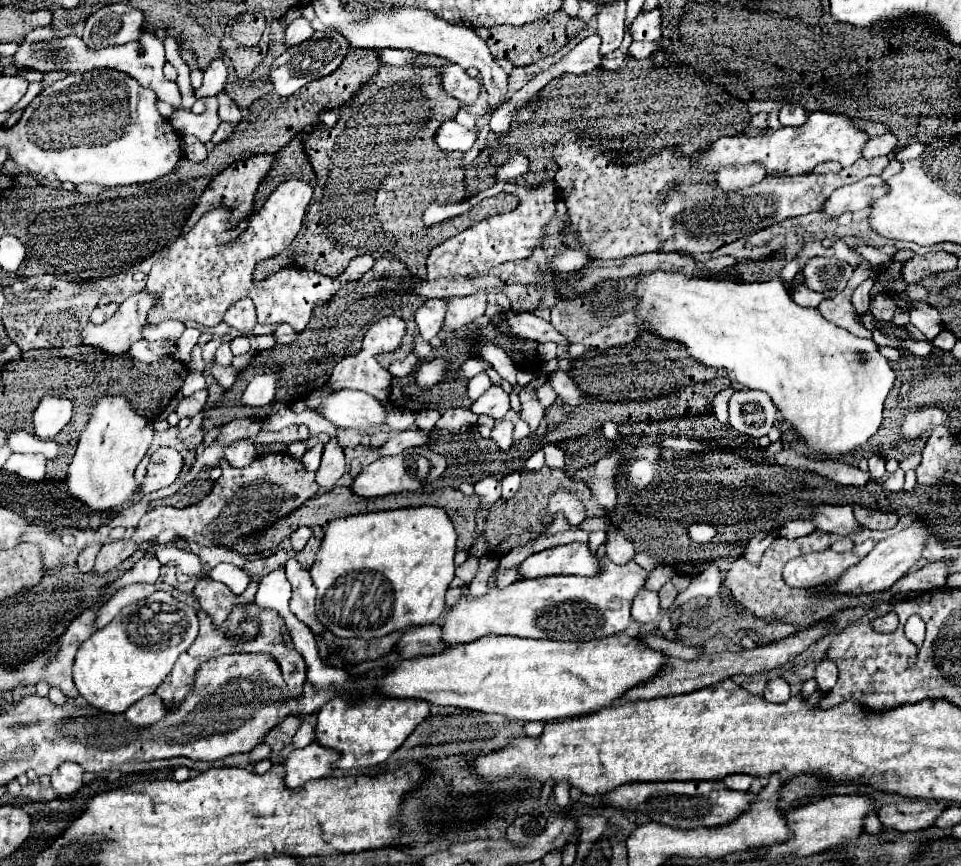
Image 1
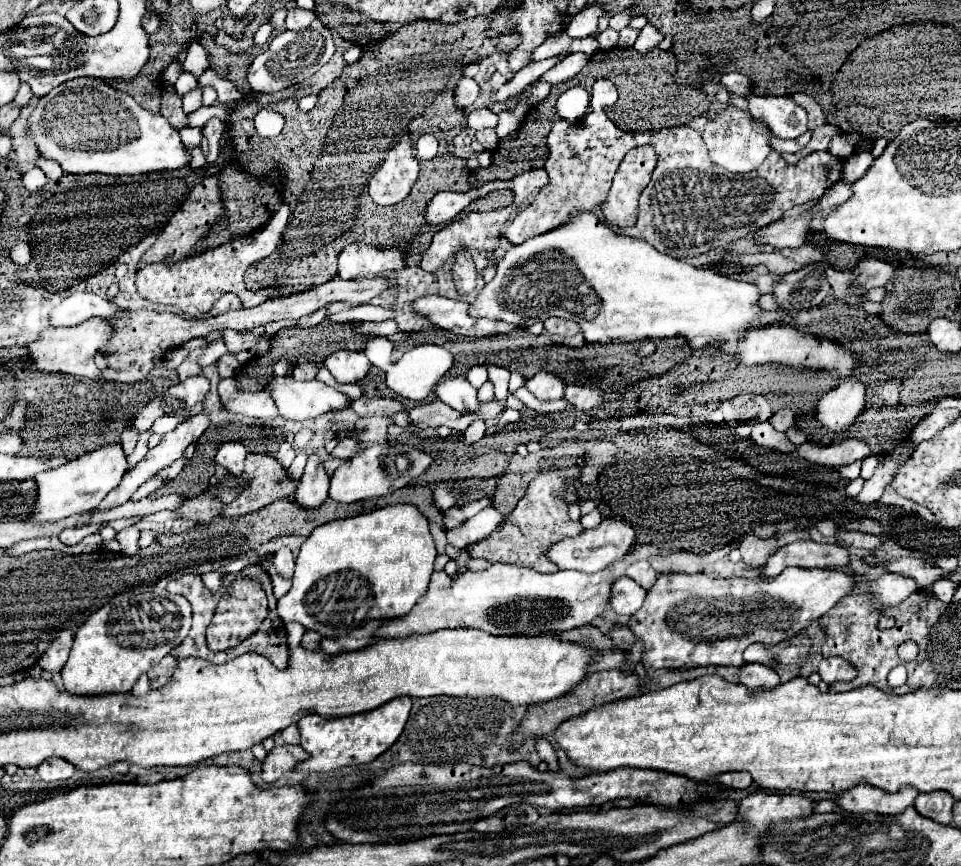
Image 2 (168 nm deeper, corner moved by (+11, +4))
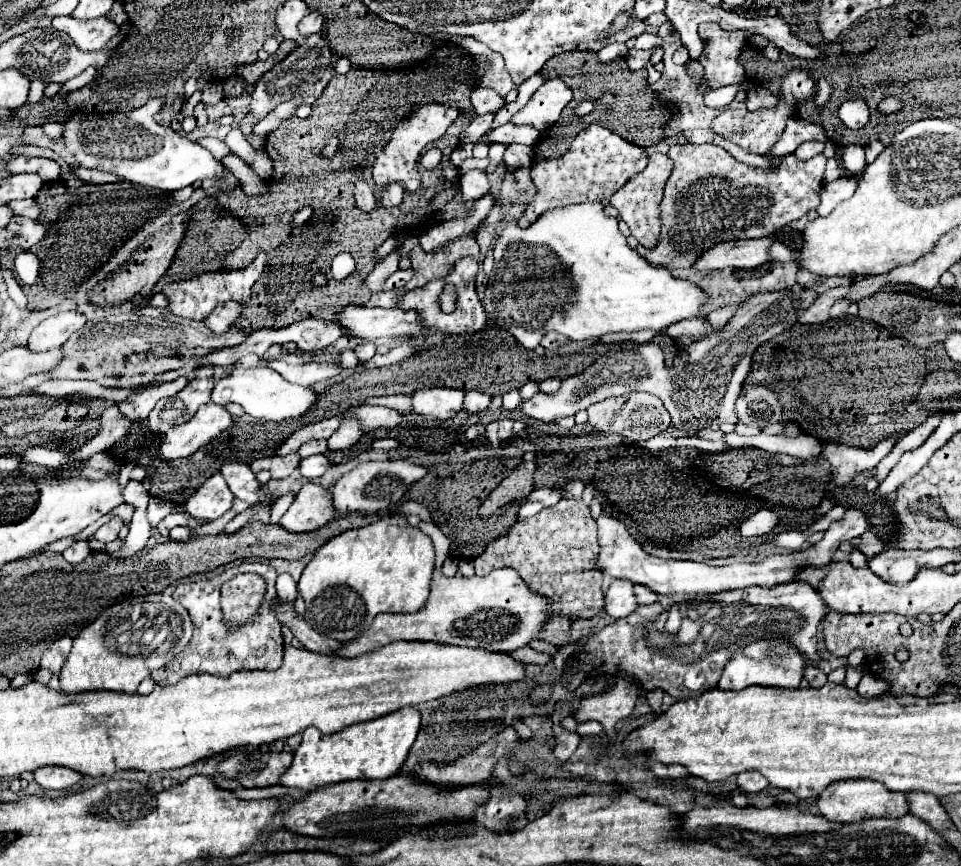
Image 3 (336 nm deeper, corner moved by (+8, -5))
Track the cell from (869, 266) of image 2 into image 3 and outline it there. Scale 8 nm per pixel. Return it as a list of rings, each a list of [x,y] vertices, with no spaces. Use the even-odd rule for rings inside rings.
[[[846,285],[846,287],[834,287],[826,293],[822,293],[816,303],[798,319],[800,323],[824,323],[830,319],[830,307],[838,301],[842,301],[846,297],[846,293],[850,293],[852,285]]]

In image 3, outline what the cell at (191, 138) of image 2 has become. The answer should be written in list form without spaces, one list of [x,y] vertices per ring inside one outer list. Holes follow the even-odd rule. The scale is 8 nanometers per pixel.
[[[204,137],[204,139],[198,139],[196,143],[200,143],[204,149],[208,149],[212,155],[216,155],[218,159],[222,159],[226,153],[228,153],[228,147],[224,141],[220,139],[214,139],[214,137]]]

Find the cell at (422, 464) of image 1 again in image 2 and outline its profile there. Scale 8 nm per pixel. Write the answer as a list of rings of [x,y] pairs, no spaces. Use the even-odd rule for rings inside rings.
[[[377,444],[371,448],[365,448],[361,452],[357,452],[353,458],[345,460],[333,474],[331,478],[331,490],[329,496],[335,502],[359,502],[359,500],[371,500],[371,498],[379,498],[385,496],[389,492],[395,492],[403,486],[407,486],[413,478],[417,478],[419,474],[423,474],[429,464],[433,462],[433,458],[417,448],[405,446],[405,444]]]

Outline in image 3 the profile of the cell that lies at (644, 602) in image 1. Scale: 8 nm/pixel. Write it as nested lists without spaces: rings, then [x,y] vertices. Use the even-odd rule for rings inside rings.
[[[616,579],[610,583],[608,591],[606,591],[606,613],[614,619],[622,619],[628,617],[630,613],[634,613],[638,607],[636,597],[634,597],[634,585],[630,581],[622,581]]]

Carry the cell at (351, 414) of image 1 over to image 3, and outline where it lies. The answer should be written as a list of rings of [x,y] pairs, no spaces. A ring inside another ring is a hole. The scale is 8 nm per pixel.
[[[252,367],[252,369],[234,369],[230,375],[224,375],[214,385],[212,401],[218,405],[238,403],[244,407],[248,415],[256,419],[282,423],[288,419],[298,419],[304,413],[308,413],[318,403],[318,395],[310,387],[302,387],[286,381],[280,373],[272,371],[270,367]]]

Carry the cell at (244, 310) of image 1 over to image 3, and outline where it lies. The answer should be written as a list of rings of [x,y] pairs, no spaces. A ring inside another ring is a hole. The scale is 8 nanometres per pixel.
[[[230,301],[230,303],[226,303],[226,305],[216,307],[216,309],[204,319],[204,323],[206,323],[206,327],[210,327],[214,333],[220,335],[220,333],[228,331],[228,329],[234,325],[234,321],[240,319],[240,313],[242,313],[242,305]]]

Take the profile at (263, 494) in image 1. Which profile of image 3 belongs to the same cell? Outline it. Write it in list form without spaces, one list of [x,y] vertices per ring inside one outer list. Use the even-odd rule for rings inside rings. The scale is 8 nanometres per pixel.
[[[290,453],[286,457],[268,457],[268,459],[256,459],[252,461],[250,469],[254,469],[254,473],[260,471],[270,471],[272,479],[284,479],[286,475],[290,475],[300,463],[298,453]]]

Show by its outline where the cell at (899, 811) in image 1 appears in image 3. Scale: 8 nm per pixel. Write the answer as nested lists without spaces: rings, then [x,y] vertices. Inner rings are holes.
[[[866,779],[836,781],[818,797],[818,811],[830,821],[864,821],[864,817],[904,817],[908,813],[908,795],[888,791],[882,783]]]

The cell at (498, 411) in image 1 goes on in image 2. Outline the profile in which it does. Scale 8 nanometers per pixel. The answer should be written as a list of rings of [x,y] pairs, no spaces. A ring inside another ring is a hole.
[[[463,376],[441,380],[433,392],[435,392],[437,400],[445,402],[453,410],[463,410],[463,412],[471,410],[473,412],[479,406],[477,390]]]

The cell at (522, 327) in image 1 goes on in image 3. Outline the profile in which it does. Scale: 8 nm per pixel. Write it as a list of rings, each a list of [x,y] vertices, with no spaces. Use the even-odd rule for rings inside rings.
[[[348,305],[340,315],[338,323],[348,329],[350,335],[376,339],[376,337],[398,337],[398,335],[420,335],[430,329],[422,329],[418,313],[404,309],[368,309]]]

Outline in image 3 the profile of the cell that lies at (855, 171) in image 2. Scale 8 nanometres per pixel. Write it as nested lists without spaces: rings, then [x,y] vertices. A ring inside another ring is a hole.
[[[850,175],[850,177],[840,177],[832,183],[824,183],[822,191],[820,191],[820,205],[818,205],[818,215],[820,217],[826,217],[830,215],[836,205],[844,199],[850,199],[854,195],[858,187],[858,177],[856,175]]]

